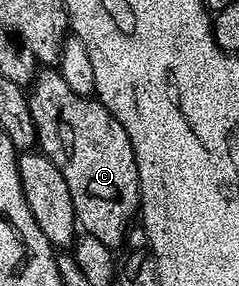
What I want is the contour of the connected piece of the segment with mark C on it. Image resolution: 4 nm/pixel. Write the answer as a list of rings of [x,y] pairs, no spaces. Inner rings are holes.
[[[52,67],[41,68],[35,74],[27,95],[39,152],[45,153],[54,167],[62,171],[62,179],[66,179],[66,187],[70,187],[70,199],[74,199],[77,226],[84,233],[94,235],[94,239],[102,239],[102,243],[113,247],[123,245],[140,208],[138,163],[126,127],[122,127],[122,123],[118,123],[118,119],[114,119],[112,112],[95,96],[83,97],[70,91],[60,72]]]

